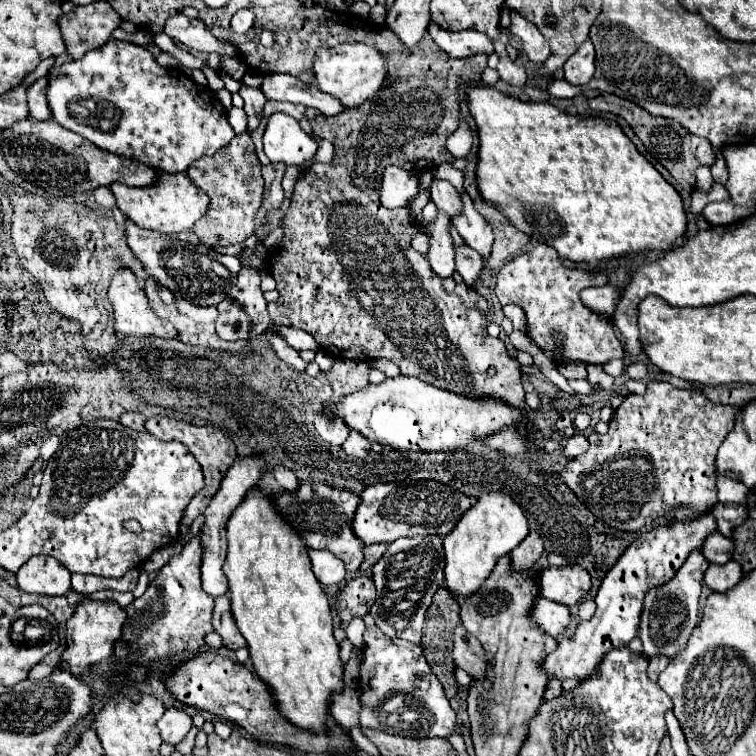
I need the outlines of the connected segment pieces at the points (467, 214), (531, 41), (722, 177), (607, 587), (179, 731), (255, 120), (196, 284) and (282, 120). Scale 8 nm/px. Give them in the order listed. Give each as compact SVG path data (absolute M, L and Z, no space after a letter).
M466 195L466 201L464 201L464 207L462 207L462 213L458 217L454 217L452 225L458 229L458 233L464 237L466 245L470 245L472 249L476 249L482 259L484 259L484 265L486 265L486 259L490 257L490 249L492 249L492 243L494 243L494 237L492 237L492 227L490 223L474 209L474 203L472 199Z
M510 11L510 25L508 31L512 35L518 35L522 39L522 49L524 53L530 57L530 61L534 63L544 63L544 59L550 55L550 47L544 39L544 35L536 29L534 23L526 21L522 15L518 15L516 11Z
M715 149L715 153L717 158L715 163L710 168L711 174L714 182L725 185L728 180L728 172L723 159L722 150Z
M706 511L690 521L676 521L640 533L602 579L602 585L594 599L596 601L594 617L588 621L580 621L574 635L568 641L558 641L556 651L548 653L548 657L542 659L542 669L548 671L546 675L558 681L566 681L574 677L584 681L598 675L604 655L608 655L616 647L628 645L638 635L640 615L644 609L644 595L650 589L672 581L678 569L688 559L688 555L700 549L704 539L716 529L718 525L714 515Z
M170 707L170 709L166 709L166 713L162 715L162 719L158 721L158 729L160 729L160 735L162 735L164 743L176 745L176 743L180 743L180 741L188 735L188 731L192 729L192 719L190 719L182 709Z
M240 87L238 91L244 99L244 111L248 115L248 131L256 131L258 125L260 125L260 111L264 109L264 103L266 103L266 97L262 95L260 89L254 89L254 87Z
M126 219L124 233L128 239L128 247L142 261L142 265L154 277L156 283L174 291L182 299L192 301L202 307L218 305L220 299L228 293L228 287L232 287L232 283L236 281L236 273L242 267L236 257L220 255L206 245L192 245L192 243L180 241L176 237L168 237L168 235L160 235L156 231L140 229L130 219Z
M274 113L264 131L264 153L270 161L302 165L316 155L316 141L306 135L298 121L286 113Z

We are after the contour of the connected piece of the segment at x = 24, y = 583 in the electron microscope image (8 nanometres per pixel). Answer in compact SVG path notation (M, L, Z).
M36 555L16 573L18 587L38 595L66 595L70 591L70 571L52 555Z

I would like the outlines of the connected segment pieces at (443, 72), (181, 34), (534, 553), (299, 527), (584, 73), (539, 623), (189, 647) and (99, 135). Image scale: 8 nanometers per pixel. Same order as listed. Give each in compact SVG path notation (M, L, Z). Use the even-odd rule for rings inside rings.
M388 27L360 31L360 41L382 51L388 79L376 97L364 101L360 107L346 109L338 117L316 117L310 121L314 135L332 141L336 155L332 165L314 161L302 171L294 185L290 207L284 217L284 239L268 257L272 263L270 273L278 281L276 289L280 293L276 303L268 303L270 319L276 325L290 325L308 331L334 359L372 361L384 357L394 361L402 375L418 377L440 389L472 397L496 397L510 405L524 407L524 389L520 381L522 365L508 353L500 339L492 339L486 333L486 299L464 283L438 277L426 257L410 247L410 237L418 233L418 227L412 227L408 219L410 213L388 211L378 199L386 167L396 165L400 169L430 171L436 165L454 161L446 149L446 139L456 131L460 121L458 87L462 83L480 83L478 73L486 67L486 55L454 61L454 57L434 43L428 31L414 47L400 43ZM454 71L460 73L460 83L454 81Z
M178 13L166 21L164 33L170 35L174 41L182 43L186 49L192 49L192 53L196 53L196 55L202 55L202 53L204 55L218 53L220 57L238 57L240 55L232 43L216 39L200 19L190 19L182 13Z
M536 531L528 533L528 539L524 539L524 543L520 543L520 547L516 547L516 551L510 553L510 569L516 573L522 573L524 569L532 569L532 565L536 565L542 559L542 541L536 535Z
M300 481L296 491L272 493L270 499L272 499L272 505L276 507L276 511L290 523L292 529L298 531L298 535L306 543L306 547L332 551L338 559L344 561L346 569L356 571L362 565L366 545L352 531L354 513L360 505L360 495L358 493L352 493L348 489L328 487L328 485L322 485L320 489L314 491L310 483Z
M584 41L578 51L564 65L564 79L572 85L586 85L594 75L594 47L592 41Z
M538 597L530 609L530 623L550 637L560 637L570 623L570 609L550 599Z
M200 533L194 535L182 549L174 555L168 565L164 565L156 579L150 581L146 593L134 599L128 607L128 619L124 623L124 643L116 643L116 659L126 659L132 649L140 649L142 661L152 659L176 659L176 655L194 655L206 645L204 637L214 629L214 597L206 595L200 581L200 565L204 555L204 545L200 543Z
M110 39L104 47L88 51L82 59L52 67L48 75L48 105L56 123L82 135L104 151L134 157L140 163L166 173L186 171L196 159L214 155L236 135L228 123L228 113L218 99L214 105L214 95L208 87L196 85L176 69L158 65L148 49L134 43Z

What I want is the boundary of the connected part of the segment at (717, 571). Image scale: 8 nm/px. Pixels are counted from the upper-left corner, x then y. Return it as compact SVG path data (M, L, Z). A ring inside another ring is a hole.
M728 561L726 565L710 565L704 573L704 581L712 591L724 593L736 587L744 579L744 569L736 561Z

